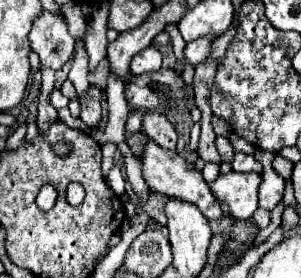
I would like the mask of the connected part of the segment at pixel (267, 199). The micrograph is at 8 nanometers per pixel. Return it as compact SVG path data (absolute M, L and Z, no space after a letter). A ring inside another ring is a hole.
M258 150L254 157L263 166L262 183L258 187L258 205L262 209L272 211L276 203L282 199L284 193L284 179L272 169L272 160L275 158L273 152Z

